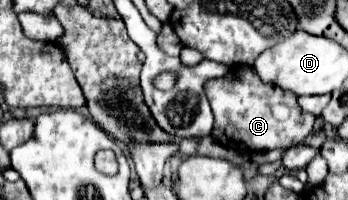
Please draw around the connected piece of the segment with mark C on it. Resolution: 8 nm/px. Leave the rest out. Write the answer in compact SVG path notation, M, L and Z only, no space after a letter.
M230 70L228 76L206 84L206 96L216 118L212 138L226 148L242 152L298 146L312 132L316 122L316 116L306 114L298 108L296 96L292 92L286 92L272 84L264 84L254 70Z

